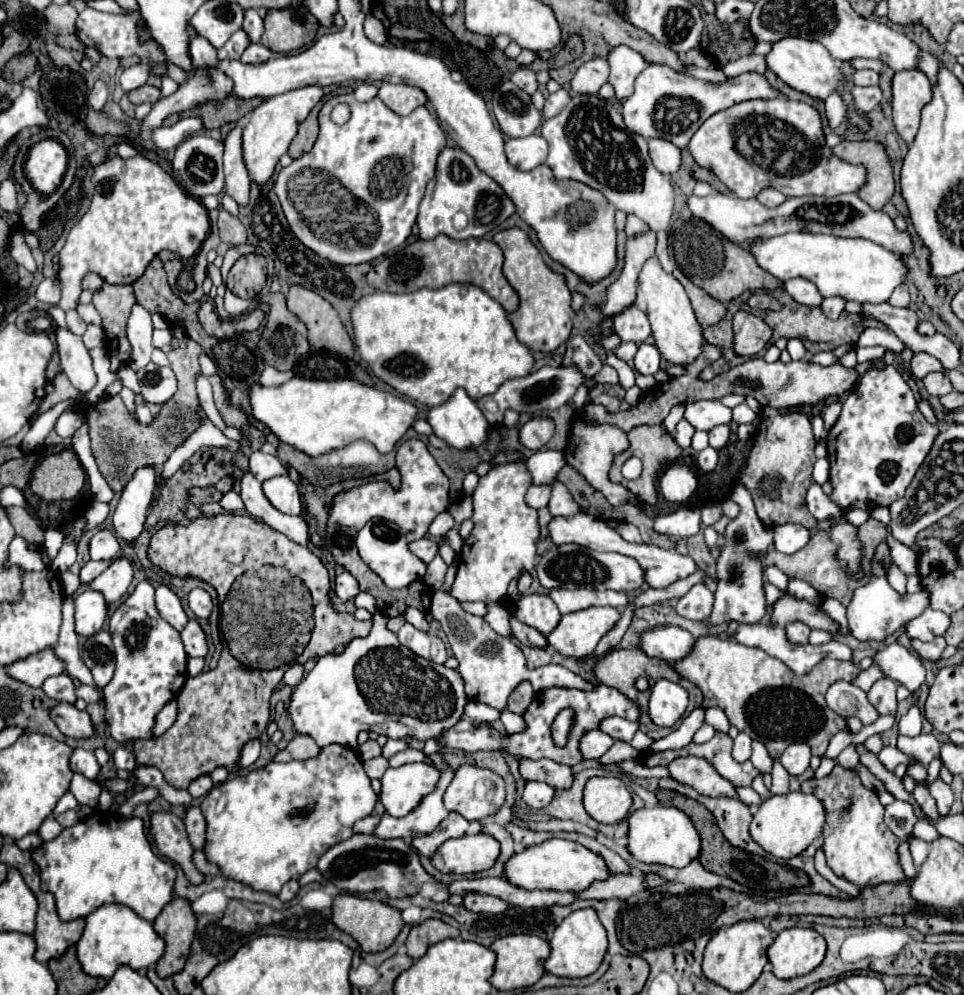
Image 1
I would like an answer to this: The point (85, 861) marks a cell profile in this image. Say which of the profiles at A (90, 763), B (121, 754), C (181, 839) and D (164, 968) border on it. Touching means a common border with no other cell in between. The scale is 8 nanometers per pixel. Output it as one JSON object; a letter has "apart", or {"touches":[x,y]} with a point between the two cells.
{"A":"apart","B":"apart","C":{"touches":[171,861]},"D":{"touches":[163,908]}}

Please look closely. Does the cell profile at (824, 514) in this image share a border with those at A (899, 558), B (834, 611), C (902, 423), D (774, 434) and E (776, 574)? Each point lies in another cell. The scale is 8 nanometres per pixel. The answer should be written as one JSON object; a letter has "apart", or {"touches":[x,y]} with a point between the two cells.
{"A":"apart","B":"apart","C":{"touches":[836,504]},"D":{"touches":[807,490]},"E":"apart"}

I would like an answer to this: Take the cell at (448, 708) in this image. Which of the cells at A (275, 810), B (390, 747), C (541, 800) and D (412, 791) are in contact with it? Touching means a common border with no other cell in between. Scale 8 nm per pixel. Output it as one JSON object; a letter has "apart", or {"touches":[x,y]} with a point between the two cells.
{"A":{"touches":[339,744]},"B":{"touches":[397,738]},"C":"apart","D":"apart"}

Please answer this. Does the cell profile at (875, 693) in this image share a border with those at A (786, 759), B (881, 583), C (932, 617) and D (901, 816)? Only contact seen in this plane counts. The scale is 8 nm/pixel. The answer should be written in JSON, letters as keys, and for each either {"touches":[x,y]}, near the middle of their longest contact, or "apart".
{"A":"apart","B":"apart","C":"apart","D":"apart"}

